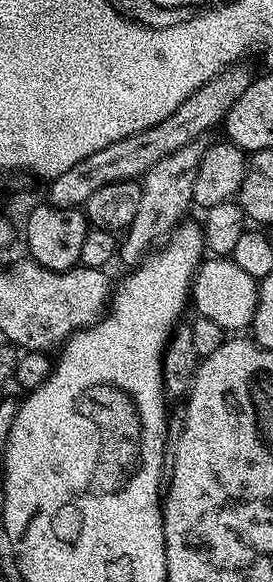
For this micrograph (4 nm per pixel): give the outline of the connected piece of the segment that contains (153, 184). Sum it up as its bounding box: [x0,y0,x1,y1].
[120,142,206,265]

